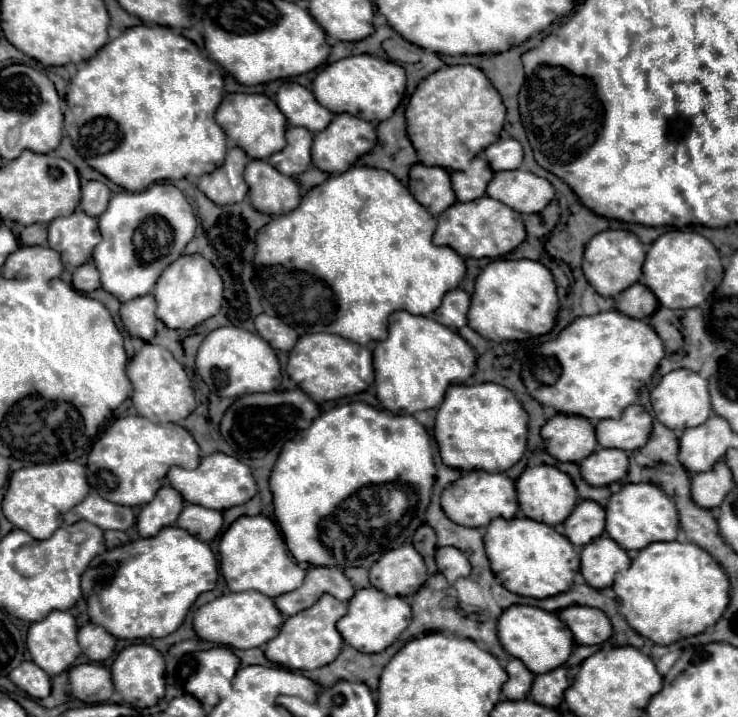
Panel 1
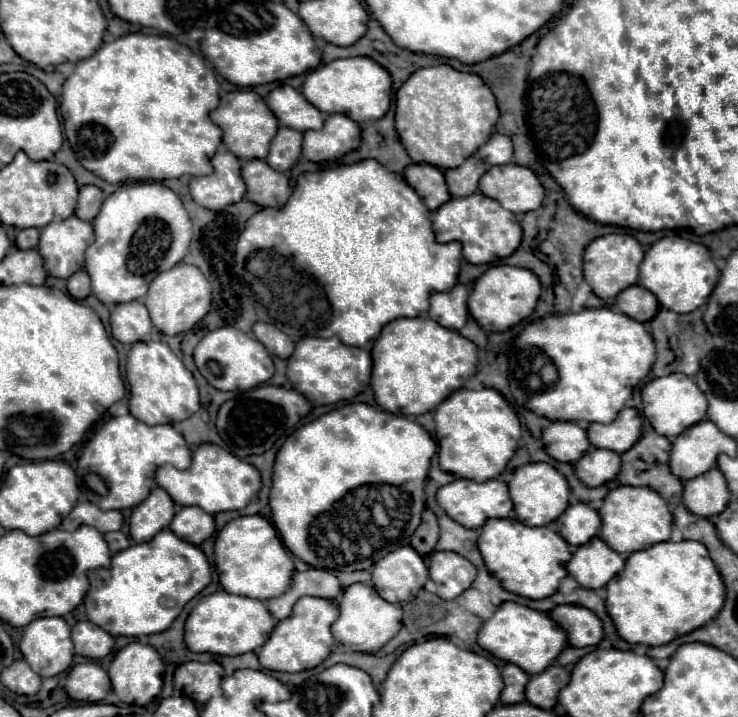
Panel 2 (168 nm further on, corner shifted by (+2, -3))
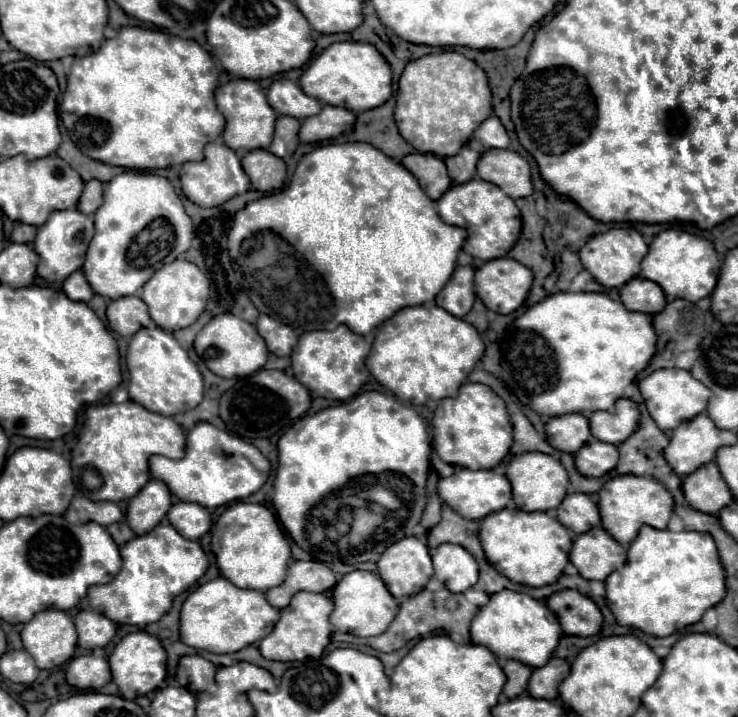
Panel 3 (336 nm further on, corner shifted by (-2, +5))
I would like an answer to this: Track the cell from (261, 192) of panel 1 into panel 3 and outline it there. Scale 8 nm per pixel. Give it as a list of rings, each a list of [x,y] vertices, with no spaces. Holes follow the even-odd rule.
[[[251,150],[241,160],[243,170],[247,172],[253,190],[271,192],[279,190],[287,178],[287,166],[281,158],[273,156],[267,150]]]

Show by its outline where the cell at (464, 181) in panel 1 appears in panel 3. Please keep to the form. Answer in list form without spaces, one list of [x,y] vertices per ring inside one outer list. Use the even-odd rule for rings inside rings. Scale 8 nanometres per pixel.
[[[463,146],[457,156],[445,158],[445,164],[449,168],[451,180],[455,184],[465,184],[465,182],[473,180],[475,178],[475,172],[477,172],[479,158],[481,158],[481,152],[469,148],[469,146]]]

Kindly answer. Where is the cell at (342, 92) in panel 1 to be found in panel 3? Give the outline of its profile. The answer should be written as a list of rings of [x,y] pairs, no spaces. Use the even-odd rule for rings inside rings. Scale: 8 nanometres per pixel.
[[[337,42],[325,48],[303,72],[299,78],[301,88],[305,94],[317,98],[323,104],[341,106],[351,112],[365,112],[371,108],[377,108],[385,104],[391,94],[391,66],[387,60],[379,54],[379,50],[373,44],[367,42]]]

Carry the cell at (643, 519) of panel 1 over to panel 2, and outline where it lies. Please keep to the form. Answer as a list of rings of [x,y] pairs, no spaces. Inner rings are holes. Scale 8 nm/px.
[[[617,486],[609,490],[603,498],[603,506],[599,508],[601,516],[601,540],[617,552],[637,552],[645,550],[657,542],[665,542],[671,536],[673,516],[669,512],[667,502],[651,488],[635,488],[635,486]]]

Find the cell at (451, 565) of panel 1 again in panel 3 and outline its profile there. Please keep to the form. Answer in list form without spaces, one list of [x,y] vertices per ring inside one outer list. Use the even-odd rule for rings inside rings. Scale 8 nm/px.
[[[441,544],[431,552],[435,578],[441,580],[451,592],[469,590],[479,576],[475,558],[457,544]]]

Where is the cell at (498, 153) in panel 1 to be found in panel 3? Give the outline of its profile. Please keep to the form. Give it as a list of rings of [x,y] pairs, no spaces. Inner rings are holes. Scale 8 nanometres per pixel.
[[[491,116],[487,118],[477,130],[475,130],[475,138],[483,144],[485,150],[491,150],[491,148],[509,148],[509,136],[507,136],[507,130],[503,128],[501,120],[497,116]]]

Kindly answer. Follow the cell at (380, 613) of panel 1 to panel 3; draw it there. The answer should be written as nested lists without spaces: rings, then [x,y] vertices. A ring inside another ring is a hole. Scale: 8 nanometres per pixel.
[[[355,570],[355,572],[345,574],[333,588],[333,602],[335,602],[335,610],[329,616],[331,624],[339,632],[347,632],[347,634],[361,636],[361,638],[383,634],[399,612],[399,604],[389,594],[389,590],[381,582],[381,578],[377,574],[365,572],[365,570]]]

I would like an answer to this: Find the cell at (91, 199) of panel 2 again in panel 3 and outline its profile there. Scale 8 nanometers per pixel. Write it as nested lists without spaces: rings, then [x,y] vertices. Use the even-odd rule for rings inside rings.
[[[99,180],[85,182],[77,210],[81,210],[83,214],[93,214],[101,206],[101,202],[103,202],[103,184]]]

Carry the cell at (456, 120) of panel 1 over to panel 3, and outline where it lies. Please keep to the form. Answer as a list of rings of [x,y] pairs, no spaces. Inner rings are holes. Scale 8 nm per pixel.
[[[441,52],[441,54],[427,54],[419,60],[413,60],[405,66],[399,78],[397,90],[397,106],[395,106],[395,122],[399,134],[417,150],[417,152],[431,152],[437,156],[453,156],[457,154],[463,144],[473,136],[477,126],[493,114],[491,104],[491,88],[487,82],[485,72],[469,58],[459,52]]]

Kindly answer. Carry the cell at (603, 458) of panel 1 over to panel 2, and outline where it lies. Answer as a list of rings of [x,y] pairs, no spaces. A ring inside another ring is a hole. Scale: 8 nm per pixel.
[[[589,450],[579,458],[579,462],[575,462],[573,468],[583,484],[595,488],[613,480],[619,474],[621,456],[613,454],[611,450]]]

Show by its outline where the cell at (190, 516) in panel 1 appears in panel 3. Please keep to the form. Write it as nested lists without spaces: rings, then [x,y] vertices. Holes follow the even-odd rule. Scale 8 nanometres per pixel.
[[[175,502],[167,514],[167,520],[189,540],[199,540],[211,528],[211,514],[205,506],[197,506],[195,502]]]

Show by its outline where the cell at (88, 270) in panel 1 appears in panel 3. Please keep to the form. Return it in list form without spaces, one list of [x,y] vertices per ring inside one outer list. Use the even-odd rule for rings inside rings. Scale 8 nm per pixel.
[[[81,270],[73,272],[65,282],[63,282],[63,292],[71,298],[71,300],[79,300],[79,302],[89,302],[93,298],[93,290],[89,286],[89,282],[85,280],[85,274],[81,274]]]

